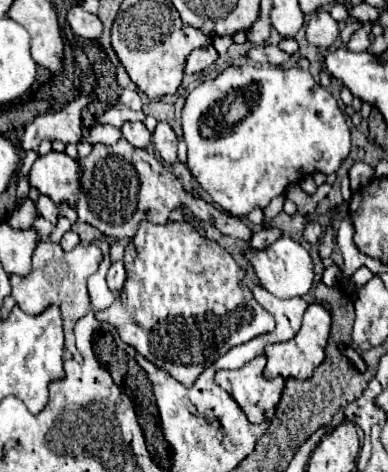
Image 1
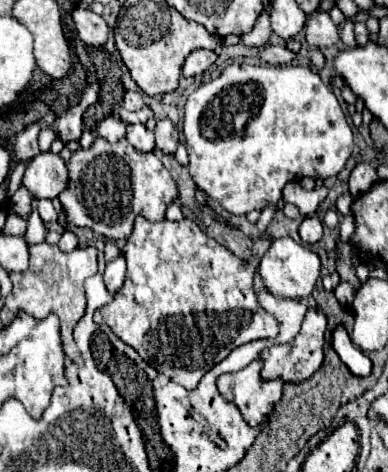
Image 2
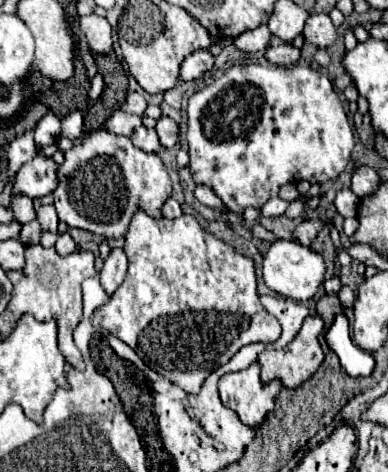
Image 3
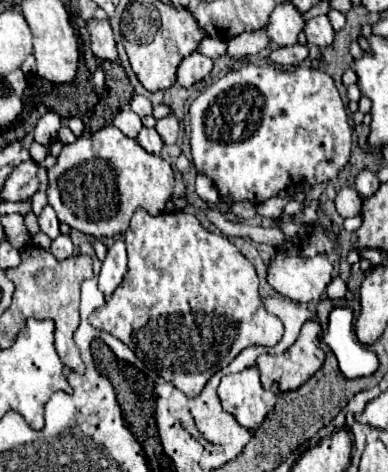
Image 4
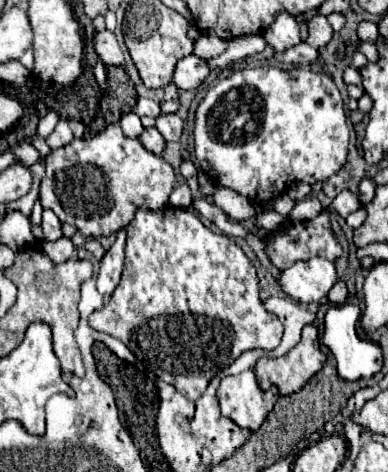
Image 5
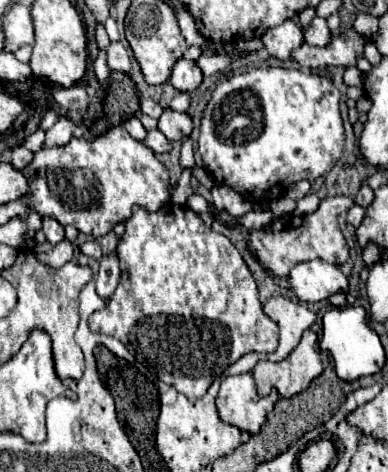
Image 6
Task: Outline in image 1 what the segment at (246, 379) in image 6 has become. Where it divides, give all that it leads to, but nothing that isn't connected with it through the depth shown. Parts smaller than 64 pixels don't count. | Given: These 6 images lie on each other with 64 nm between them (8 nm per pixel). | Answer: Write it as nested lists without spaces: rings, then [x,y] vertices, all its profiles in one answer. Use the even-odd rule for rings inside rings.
[[[256,356],[238,370],[220,370],[216,374],[218,386],[230,392],[252,424],[264,422],[274,412],[284,388],[284,378],[266,380],[262,376],[264,366],[266,358]]]

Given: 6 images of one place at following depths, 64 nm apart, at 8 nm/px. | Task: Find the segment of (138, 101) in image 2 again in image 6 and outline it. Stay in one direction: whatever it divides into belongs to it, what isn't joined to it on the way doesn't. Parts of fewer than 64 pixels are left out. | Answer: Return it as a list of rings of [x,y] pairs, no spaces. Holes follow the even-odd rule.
[[[142,100],[140,102],[140,112],[154,118],[154,120],[158,120],[160,114],[162,114],[162,106],[158,102],[154,102],[154,100]]]

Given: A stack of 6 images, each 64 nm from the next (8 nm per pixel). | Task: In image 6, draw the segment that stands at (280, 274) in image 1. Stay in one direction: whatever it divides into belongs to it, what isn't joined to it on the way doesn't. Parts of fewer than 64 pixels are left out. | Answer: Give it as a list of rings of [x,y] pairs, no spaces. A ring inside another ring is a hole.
[[[324,260],[302,262],[292,268],[290,286],[302,302],[320,302],[338,292],[348,294],[348,278],[338,266]]]

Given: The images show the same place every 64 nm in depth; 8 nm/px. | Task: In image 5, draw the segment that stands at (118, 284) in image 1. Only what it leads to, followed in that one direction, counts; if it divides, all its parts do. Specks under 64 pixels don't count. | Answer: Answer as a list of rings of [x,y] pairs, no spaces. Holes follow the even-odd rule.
[[[118,230],[116,242],[100,260],[100,272],[98,272],[96,282],[98,282],[98,292],[106,298],[116,290],[116,286],[120,282],[122,264],[124,264],[124,242],[126,242],[126,232]]]

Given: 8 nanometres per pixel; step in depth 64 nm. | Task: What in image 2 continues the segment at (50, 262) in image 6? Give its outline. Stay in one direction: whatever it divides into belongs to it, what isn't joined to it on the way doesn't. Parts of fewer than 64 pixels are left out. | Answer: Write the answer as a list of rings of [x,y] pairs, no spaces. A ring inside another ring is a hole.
[[[66,230],[64,234],[62,234],[62,238],[60,238],[60,242],[58,242],[58,248],[62,250],[62,252],[72,252],[74,248],[76,248],[76,236],[70,232],[70,230]]]

